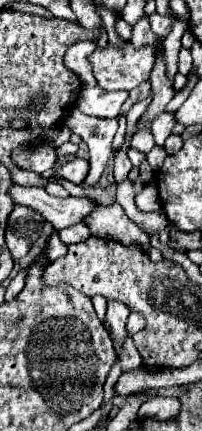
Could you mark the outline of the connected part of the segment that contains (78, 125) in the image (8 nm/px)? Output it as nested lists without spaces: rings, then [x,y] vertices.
[[[70,112],[70,118],[66,118],[64,122],[74,134],[78,134],[90,148],[90,174],[86,176],[86,184],[96,184],[106,168],[106,160],[112,152],[112,138],[118,130],[118,118],[92,118],[92,116],[74,116],[74,112]]]

